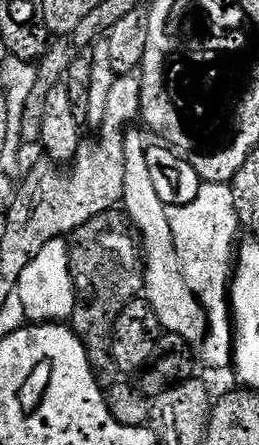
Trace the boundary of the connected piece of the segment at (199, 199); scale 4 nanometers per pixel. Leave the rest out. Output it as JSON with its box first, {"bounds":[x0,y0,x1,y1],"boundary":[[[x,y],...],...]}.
{"bounds":[168,184,241,369],"boundary":[[[201,184],[194,203],[168,206],[170,231],[174,231],[174,247],[184,264],[184,274],[200,300],[208,317],[208,332],[204,334],[204,361],[212,369],[224,369],[234,361],[234,322],[230,312],[230,282],[234,276],[236,232],[241,232],[240,216],[234,207],[231,184]]]}

